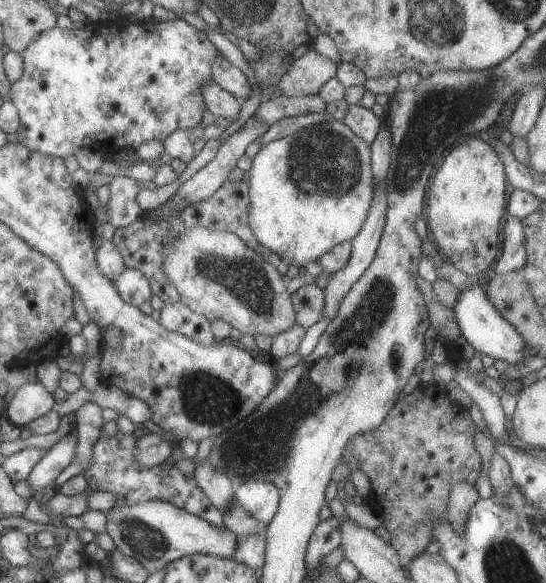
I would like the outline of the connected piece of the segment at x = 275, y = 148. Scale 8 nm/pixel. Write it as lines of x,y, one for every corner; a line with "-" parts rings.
333,118
309,125
286,137
271,141
253,159
249,176
249,227
257,241
289,265
305,270
305,264
319,261
327,251
343,241
353,240
371,210
373,198
372,151
346,127

